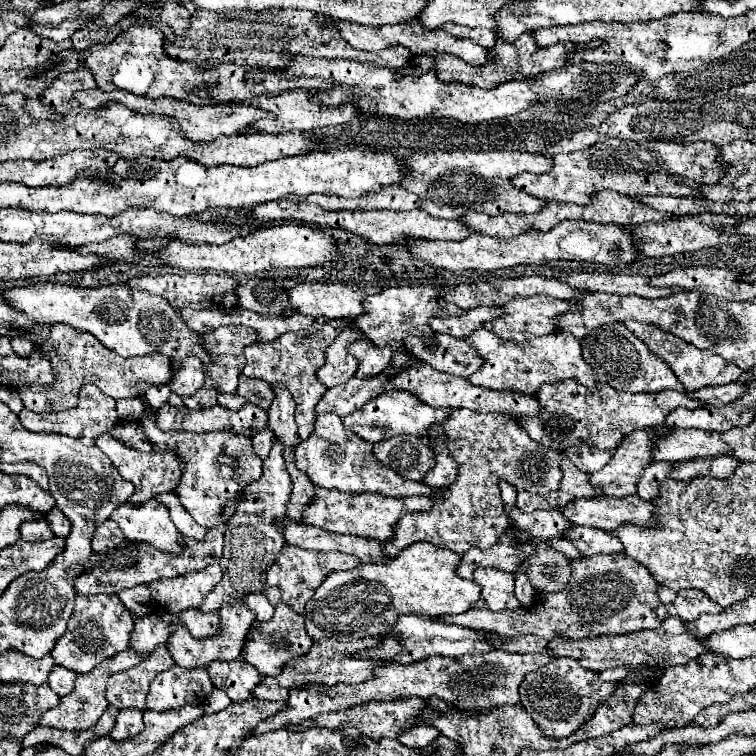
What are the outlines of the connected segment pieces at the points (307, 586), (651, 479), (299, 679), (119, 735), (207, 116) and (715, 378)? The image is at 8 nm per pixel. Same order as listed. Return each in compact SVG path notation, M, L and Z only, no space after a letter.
M284 546L278 556L278 564L270 566L262 594L268 598L268 602L272 606L276 606L278 602L286 602L296 612L302 612L306 602L312 598L312 594L324 582L324 578L328 574L338 572L338 570L350 570L358 562L360 560L356 556L344 554L344 552L312 552L312 550L304 550L304 548L296 548L296 546Z
M652 462L644 468L638 486L636 486L636 494L642 500L654 500L660 482L666 478L668 468L672 468L672 462Z
M362 638L362 640L356 640L356 642L336 642L336 640L314 642L312 650L306 656L298 656L298 658L290 660L278 676L262 678L262 682L252 690L252 698L282 702L282 700L288 698L288 688L300 688L300 684L332 686L332 684L338 684L338 682L346 682L346 684L364 682L368 676L372 676L372 668L376 668L376 664L384 664L384 660L352 658L352 656L348 656L348 652L358 652L362 648L368 648L368 644L376 644L376 638Z
M128 708L128 710L120 710L118 712L118 718L116 718L116 724L110 732L110 736L114 740L126 740L130 736L134 736L136 732L140 732L144 728L142 724L142 710L138 708Z
M118 92L118 102L124 102L128 108L138 110L138 112L160 112L166 114L170 118L176 118L182 124L182 130L186 132L186 136L190 136L192 140L200 140L200 142L208 142L214 140L216 136L234 136L234 134L246 134L250 130L252 122L258 122L260 118L268 118L268 112L254 108L254 106L246 106L246 104L224 104L224 106L196 106L184 100L168 100L168 98L158 98L158 100L148 100L148 98L140 98L140 96L132 96L128 92Z
M624 320L624 326L634 332L658 358L662 358L664 362L668 362L668 366L672 368L672 372L676 374L676 378L684 384L686 390L694 390L694 388L702 388L702 386L720 386L720 384L728 384L728 382L736 382L742 374L742 370L724 360L722 356L710 352L710 350L696 350L692 344L672 336L670 332L654 326L654 324L640 324L636 320Z

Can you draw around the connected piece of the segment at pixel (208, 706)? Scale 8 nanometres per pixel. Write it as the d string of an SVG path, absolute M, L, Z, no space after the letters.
M214 688L214 690L212 690L212 696L208 696L208 700L206 700L206 704L204 704L204 710L206 710L206 712L220 712L220 710L224 710L224 706L228 706L228 704L230 704L228 696L226 696L224 692L220 692L220 689Z

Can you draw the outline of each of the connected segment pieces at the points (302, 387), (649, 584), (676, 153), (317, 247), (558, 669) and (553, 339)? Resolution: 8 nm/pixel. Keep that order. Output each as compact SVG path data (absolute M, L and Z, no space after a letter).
M312 322L306 330L298 332L286 332L284 336L272 340L272 342L256 342L248 348L244 348L246 366L242 372L252 378L260 378L268 382L270 386L286 384L296 400L296 424L298 424L298 438L300 442L306 440L316 422L316 404L320 402L322 394L326 392L324 384L316 380L316 370L324 364L324 350L332 340L338 336L338 330L330 326L330 322Z
M600 554L570 560L570 566L572 574L566 588L558 592L542 592L542 600L536 598L534 606L500 612L474 606L464 614L446 614L438 620L478 632L496 632L502 636L534 634L546 640L552 640L552 636L558 634L576 640L602 634L628 634L660 626L660 618L654 614L654 608L660 604L658 590L662 584L644 564L628 558L626 554Z
M614 138L612 142L596 142L588 150L574 154L556 154L552 160L552 170L546 174L524 172L512 178L512 186L520 192L526 192L536 198L552 198L560 202L588 204L590 194L600 190L614 190L624 196L688 196L694 198L694 192L688 186L670 182L666 174L680 174L696 182L718 182L724 176L726 164L718 160L718 148L710 142L626 142Z
M282 224L254 230L248 236L238 236L226 244L188 244L182 240L170 240L164 248L152 254L156 260L182 268L182 270L206 270L206 272L228 272L228 274L252 274L260 270L272 268L304 268L304 266L318 266L328 262L336 256L334 238L322 230L312 230L310 226L298 224Z
M552 660L522 680L520 704L546 738L568 738L612 692L616 692L614 682L602 682L598 672L580 668L576 660Z
M486 328L474 330L470 336L464 338L472 348L478 350L480 358L484 360L482 366L468 376L468 382L484 388L494 390L512 390L512 392L526 392L536 394L536 388L546 382L558 382L564 378L574 378L588 388L596 388L598 380L592 368L582 360L580 340L568 332L552 332L546 336L532 336L524 342L508 342L498 338L494 332Z

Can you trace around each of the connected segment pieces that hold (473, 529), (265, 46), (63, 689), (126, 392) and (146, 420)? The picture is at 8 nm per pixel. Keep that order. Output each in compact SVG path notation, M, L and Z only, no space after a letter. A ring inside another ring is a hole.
M454 408L446 420L430 426L428 440L450 450L458 464L458 478L448 488L436 492L436 496L430 496L432 508L428 512L410 512L392 526L394 536L380 542L384 556L388 558L398 556L402 548L422 540L456 554L464 554L468 548L486 550L498 544L500 536L510 526L508 516L504 514L504 504L500 502L498 480L506 480L514 488L524 488L536 494L548 494L560 486L560 454L540 448L540 444L524 434L512 416Z
M196 10L192 14L192 28L188 28L188 36L184 36L184 40L180 40L180 36L176 36L169 28L168 24L158 24L158 28L168 36L172 38L174 42L174 48L170 44L170 40L166 38L164 40L164 50L170 58L184 58L184 60L194 60L194 64L204 70L214 67L214 65L222 64L222 62L228 62L228 64L236 64L236 66L262 66L262 68L284 68L284 64L288 64L288 56L292 54L304 54L304 56L322 56L322 58L348 58L348 60L360 60L360 62L376 62L380 66L386 66L386 68L402 68L410 58L412 58L412 52L408 52L408 48L400 48L394 46L394 48L386 48L382 52L362 52L362 50L354 50L338 32L336 28L320 28L320 22L316 22L316 18L322 18L322 16L316 16L308 10L280 10L280 12L236 12L236 16L216 16L214 12L208 10Z
M54 666L48 676L48 684L58 696L66 696L68 692L72 692L74 680L76 680L76 672L62 666Z
M52 324L50 338L42 342L42 354L46 354L52 362L56 382L52 384L26 384L18 388L18 394L24 406L32 412L58 412L68 410L78 404L78 392L86 384L98 386L104 394L114 400L120 398L142 398L148 388L156 384L166 384L170 374L170 360L160 354L146 354L136 358L122 358L110 348L106 348L100 340L84 330L76 330L66 324Z
M144 402L144 412L140 418L140 426L144 428L146 438L150 440L154 450L176 450L184 460L184 474L182 482L176 488L176 494L182 502L182 506L190 512L190 516L204 528L220 528L228 524L228 518L224 516L224 508L230 500L238 496L240 490L252 480L258 480L262 476L262 460L254 454L252 442L244 436L236 436L232 432L208 432L208 434L194 434L194 432L164 432L156 426L156 416L150 408L150 404ZM220 454L236 456L236 468L228 468L218 462Z

